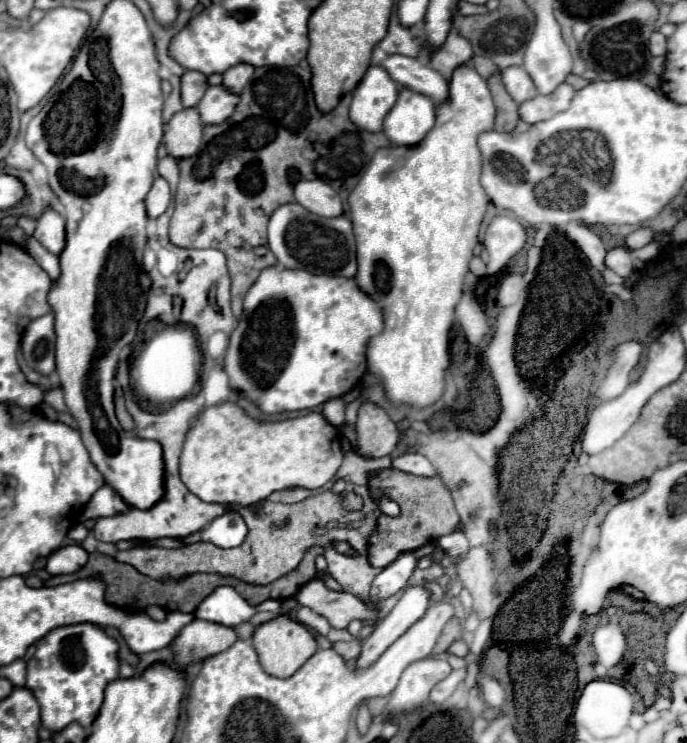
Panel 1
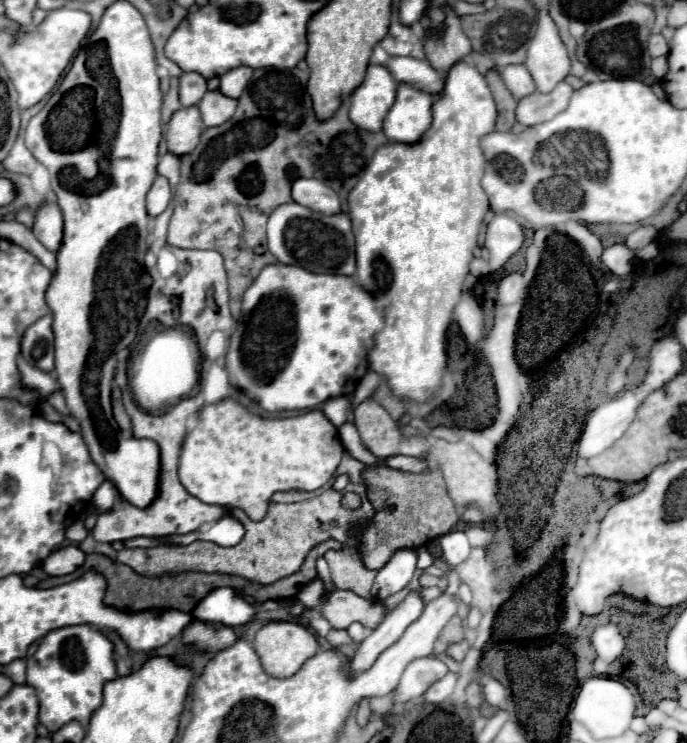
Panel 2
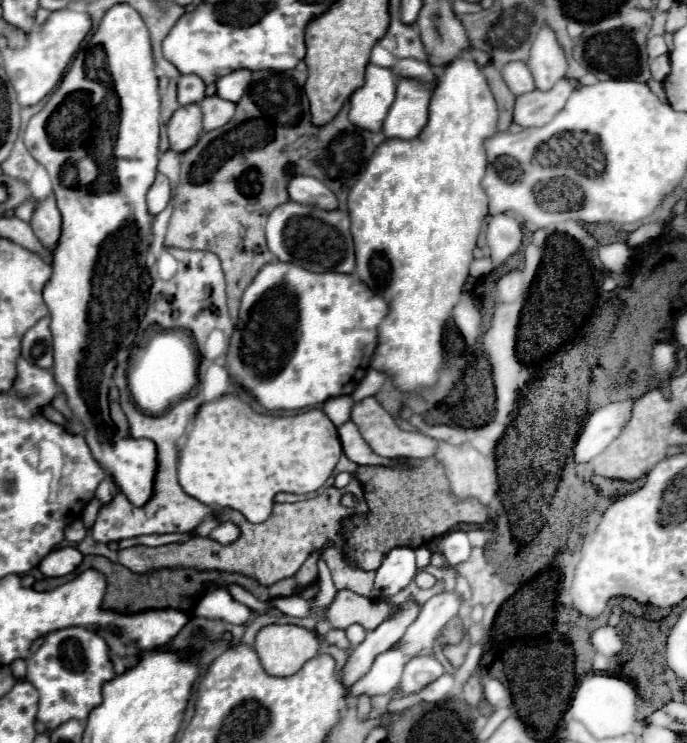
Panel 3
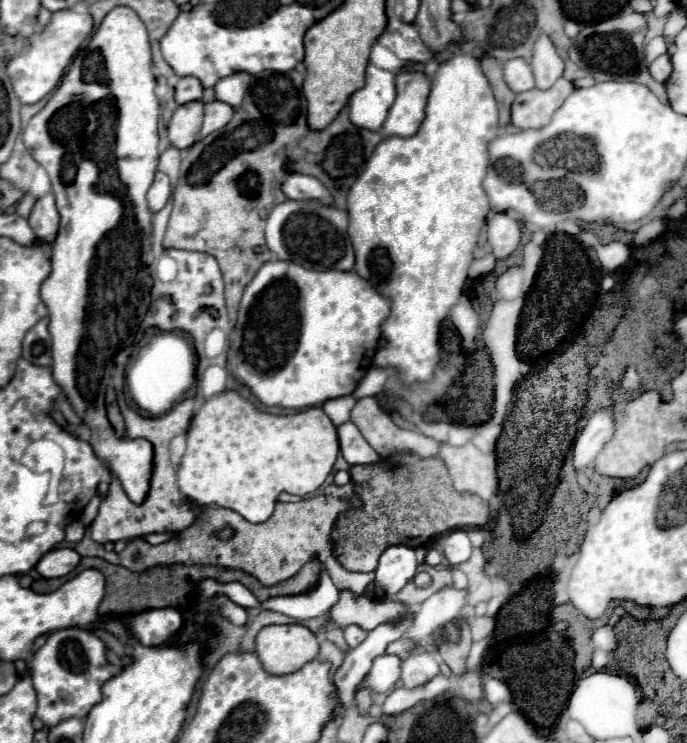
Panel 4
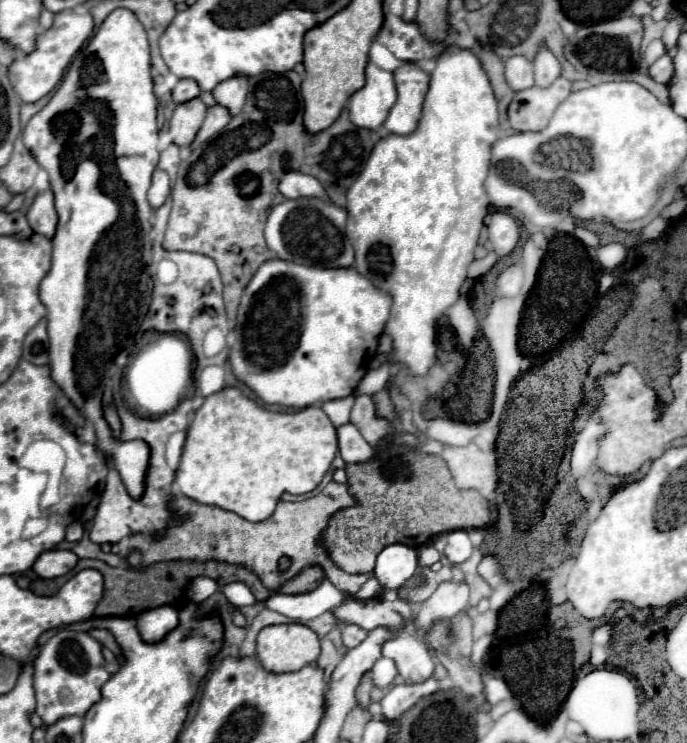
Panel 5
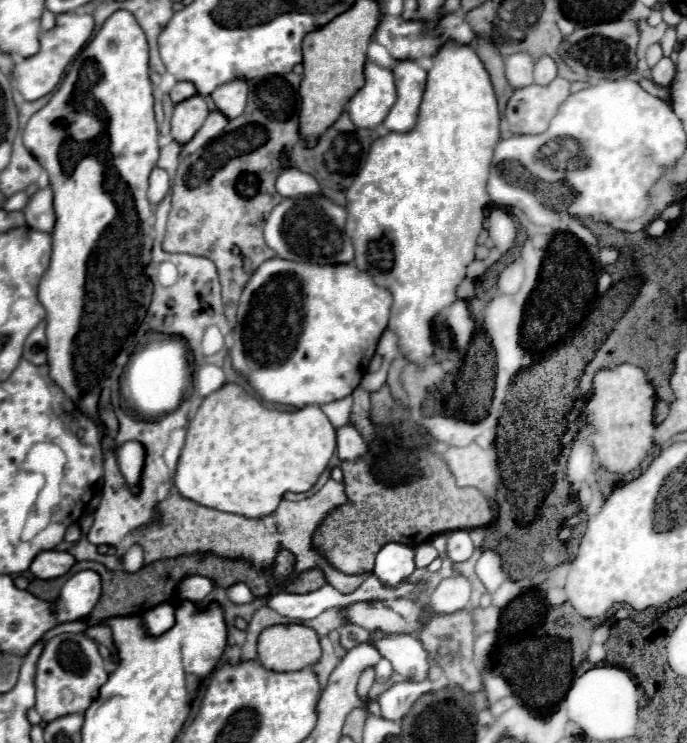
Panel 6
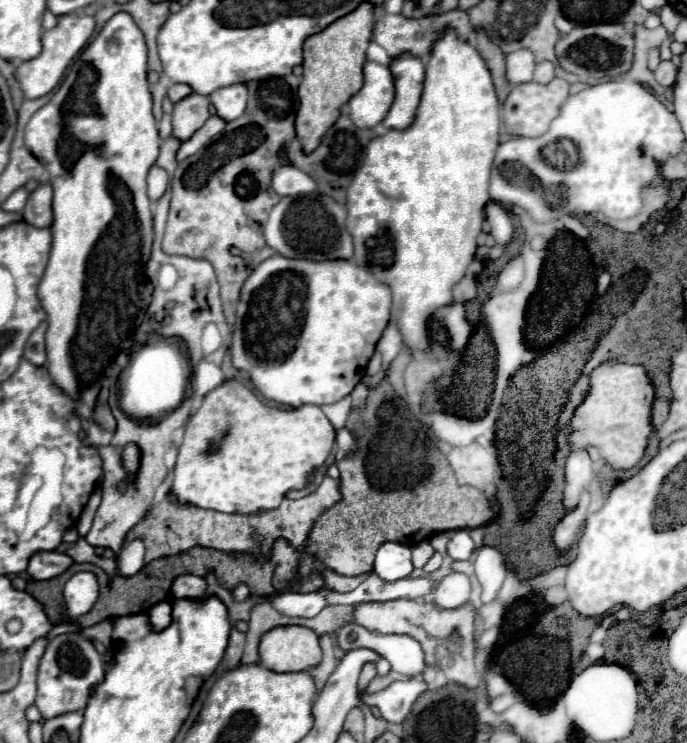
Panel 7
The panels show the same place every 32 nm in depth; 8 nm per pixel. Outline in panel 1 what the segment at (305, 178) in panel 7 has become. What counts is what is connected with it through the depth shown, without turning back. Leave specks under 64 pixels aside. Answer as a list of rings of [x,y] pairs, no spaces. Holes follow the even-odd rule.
[[[302,180],[294,188],[296,202],[308,208],[310,212],[316,212],[318,216],[342,216],[342,200],[340,196],[322,180]]]

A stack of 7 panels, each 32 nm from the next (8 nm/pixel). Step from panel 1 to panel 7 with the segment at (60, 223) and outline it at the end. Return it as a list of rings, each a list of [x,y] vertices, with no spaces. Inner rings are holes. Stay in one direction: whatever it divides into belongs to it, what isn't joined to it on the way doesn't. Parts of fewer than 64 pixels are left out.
[[[38,186],[22,210],[26,224],[34,228],[50,228],[52,226],[52,186]]]

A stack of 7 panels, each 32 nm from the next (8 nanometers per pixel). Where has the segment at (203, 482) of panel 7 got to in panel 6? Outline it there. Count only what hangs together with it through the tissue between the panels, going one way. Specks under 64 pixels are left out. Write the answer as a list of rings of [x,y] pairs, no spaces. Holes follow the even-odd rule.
[[[226,384],[204,398],[186,428],[186,444],[176,468],[176,488],[184,498],[246,518],[272,514],[284,492],[308,492],[328,468],[336,450],[336,430],[316,404],[294,412],[262,406],[238,384]]]

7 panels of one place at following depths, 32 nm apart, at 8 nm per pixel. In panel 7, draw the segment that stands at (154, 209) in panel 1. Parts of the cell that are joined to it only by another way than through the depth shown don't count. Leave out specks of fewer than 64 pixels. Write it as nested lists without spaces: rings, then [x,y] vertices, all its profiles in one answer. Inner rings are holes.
[[[154,166],[148,174],[148,198],[160,200],[164,196],[166,188],[168,188],[168,174],[162,168]]]

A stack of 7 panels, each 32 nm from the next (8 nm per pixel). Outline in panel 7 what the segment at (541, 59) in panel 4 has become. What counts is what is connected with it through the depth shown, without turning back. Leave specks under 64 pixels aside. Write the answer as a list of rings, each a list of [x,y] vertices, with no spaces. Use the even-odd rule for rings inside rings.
[[[548,60],[538,62],[536,70],[534,70],[534,80],[540,82],[540,84],[546,84],[546,82],[554,80],[554,64],[548,62]]]

